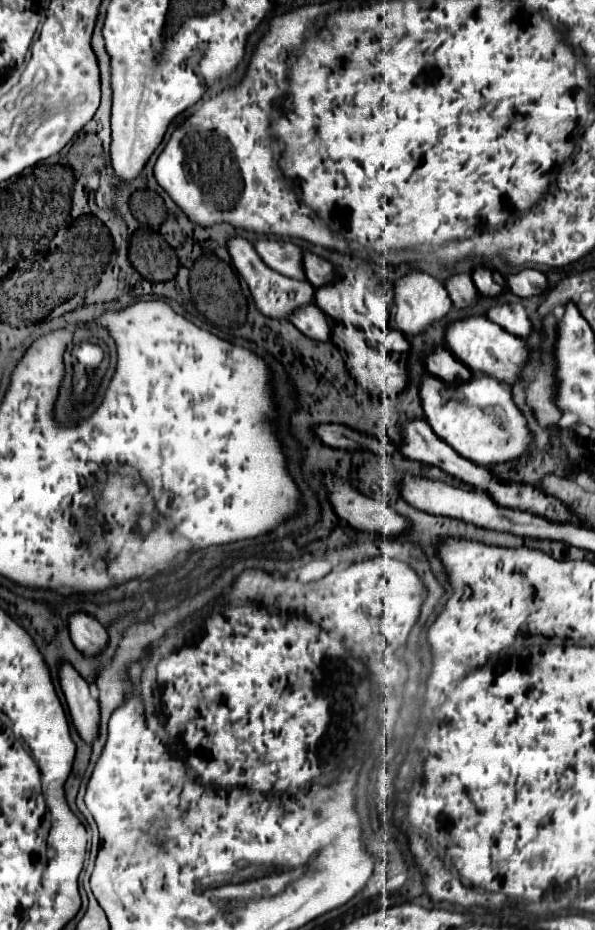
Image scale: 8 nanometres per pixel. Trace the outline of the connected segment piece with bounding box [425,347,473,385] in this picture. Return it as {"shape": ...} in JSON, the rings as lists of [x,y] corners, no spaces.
{"shape":[[[441,347],[431,349],[429,355],[425,357],[425,363],[429,373],[433,373],[433,377],[441,377],[441,381],[449,381],[451,385],[473,379],[473,373],[459,359],[455,359],[447,349]]]}

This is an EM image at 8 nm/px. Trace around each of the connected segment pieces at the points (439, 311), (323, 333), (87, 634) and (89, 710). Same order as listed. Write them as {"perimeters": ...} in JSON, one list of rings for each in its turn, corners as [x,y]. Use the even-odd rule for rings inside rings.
{"perimeters":[[[[413,271],[397,281],[395,285],[395,303],[397,303],[397,315],[393,319],[393,327],[403,331],[405,335],[419,335],[427,331],[435,321],[441,321],[451,311],[451,299],[447,295],[447,289],[435,281],[431,275]]],[[[305,305],[297,313],[291,315],[291,323],[315,341],[331,339],[331,319],[317,309],[317,305]]],[[[85,613],[73,615],[69,619],[69,631],[77,651],[81,651],[87,657],[101,655],[103,649],[107,647],[107,641],[109,641],[107,629],[91,615],[85,615]]],[[[69,663],[61,665],[59,677],[63,693],[67,697],[75,731],[87,745],[93,745],[99,737],[99,719],[101,719],[99,703],[91,695],[87,681]]]]}

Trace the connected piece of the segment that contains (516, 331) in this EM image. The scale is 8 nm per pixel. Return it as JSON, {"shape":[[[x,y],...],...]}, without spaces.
{"shape":[[[515,303],[515,305],[495,305],[493,309],[489,309],[489,315],[487,315],[493,323],[497,323],[499,327],[507,329],[511,335],[515,337],[523,337],[527,339],[531,335],[531,321],[525,313],[525,307],[521,303]]]}

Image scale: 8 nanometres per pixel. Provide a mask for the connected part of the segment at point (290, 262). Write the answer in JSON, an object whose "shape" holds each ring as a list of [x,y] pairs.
{"shape":[[[257,239],[255,249],[259,257],[275,269],[277,273],[283,273],[285,277],[291,279],[301,279],[305,281],[305,273],[301,273],[301,257],[303,249],[297,247],[291,241],[281,241],[281,239]]]}

